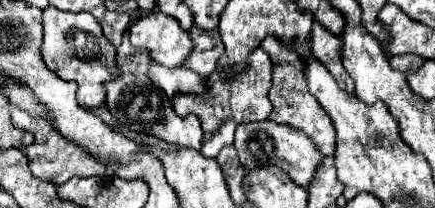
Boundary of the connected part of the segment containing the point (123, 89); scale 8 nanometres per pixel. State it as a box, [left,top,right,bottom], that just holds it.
[106,33,204,151]

